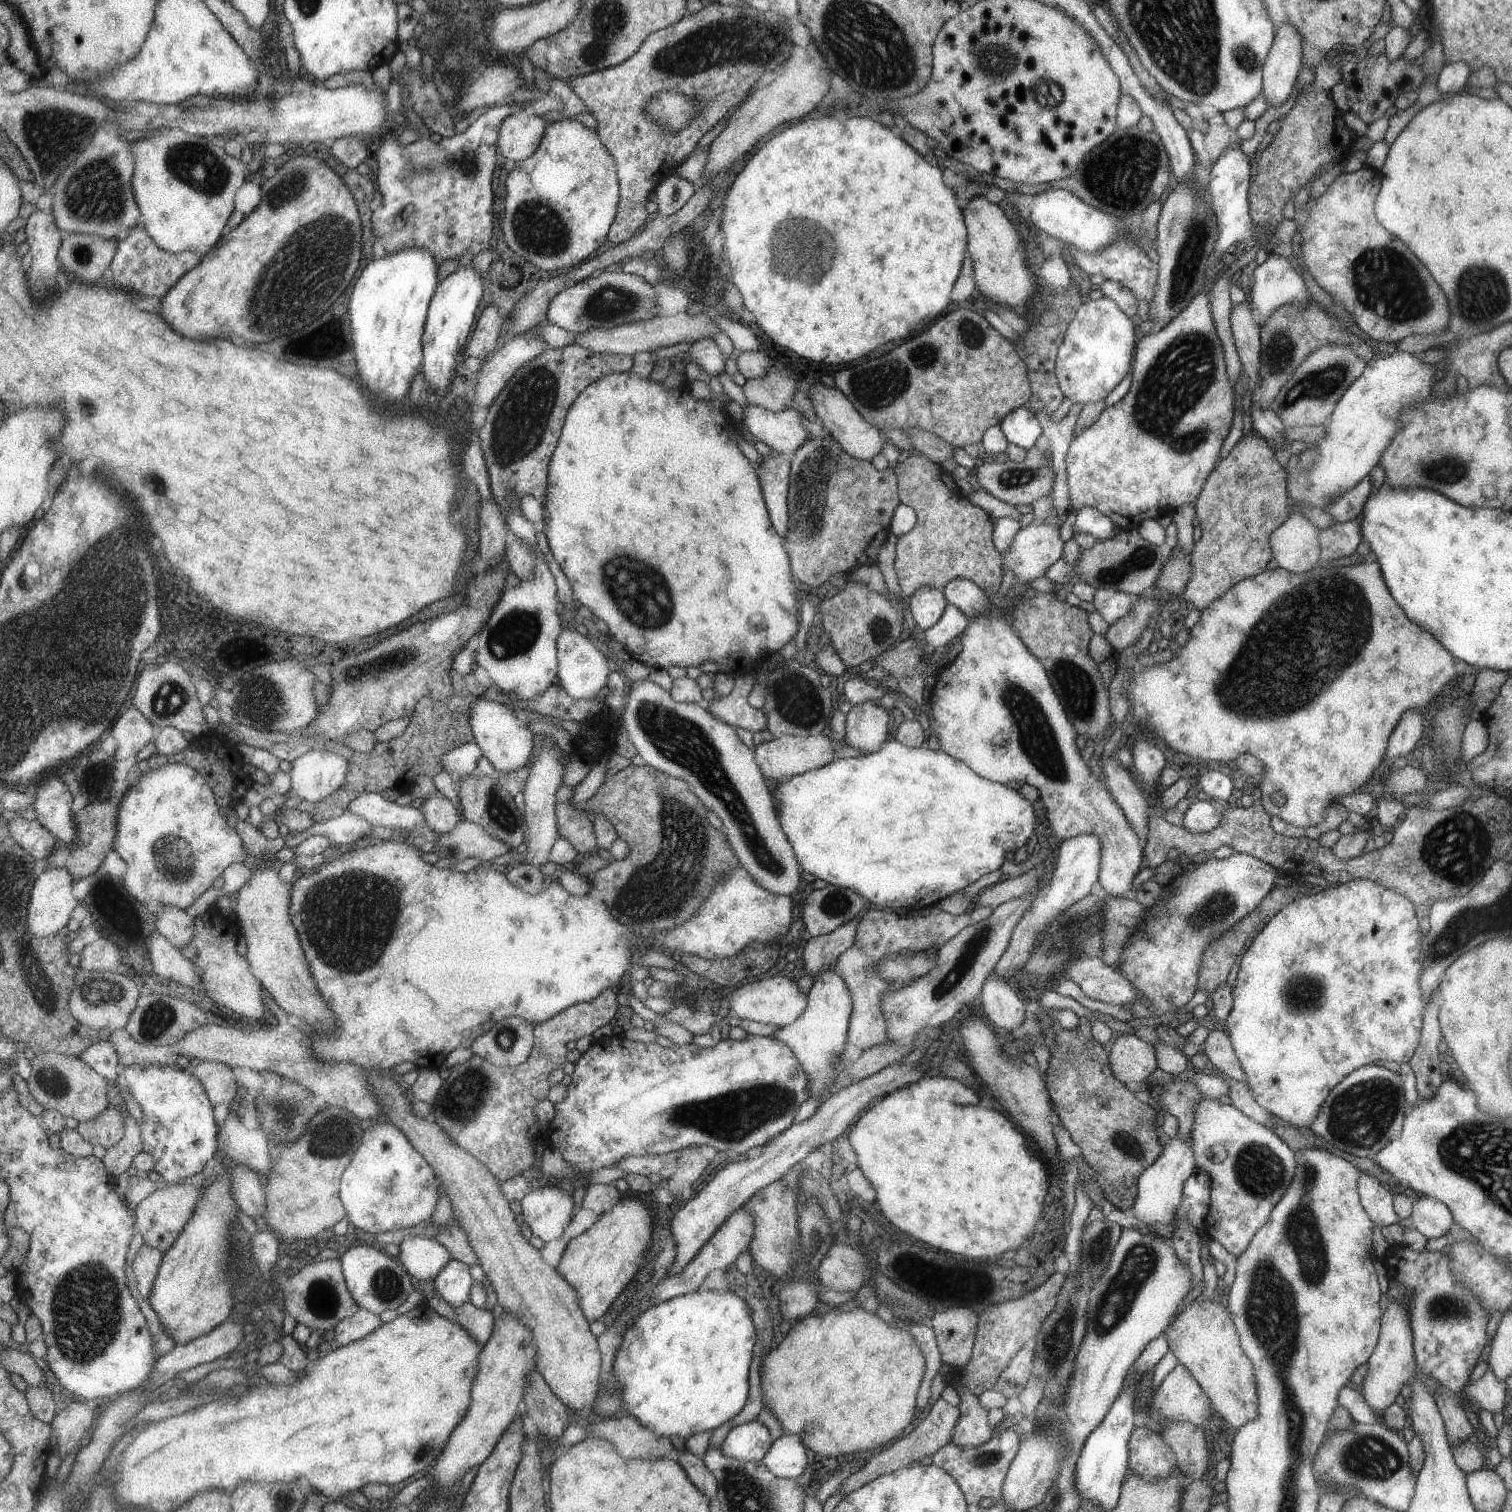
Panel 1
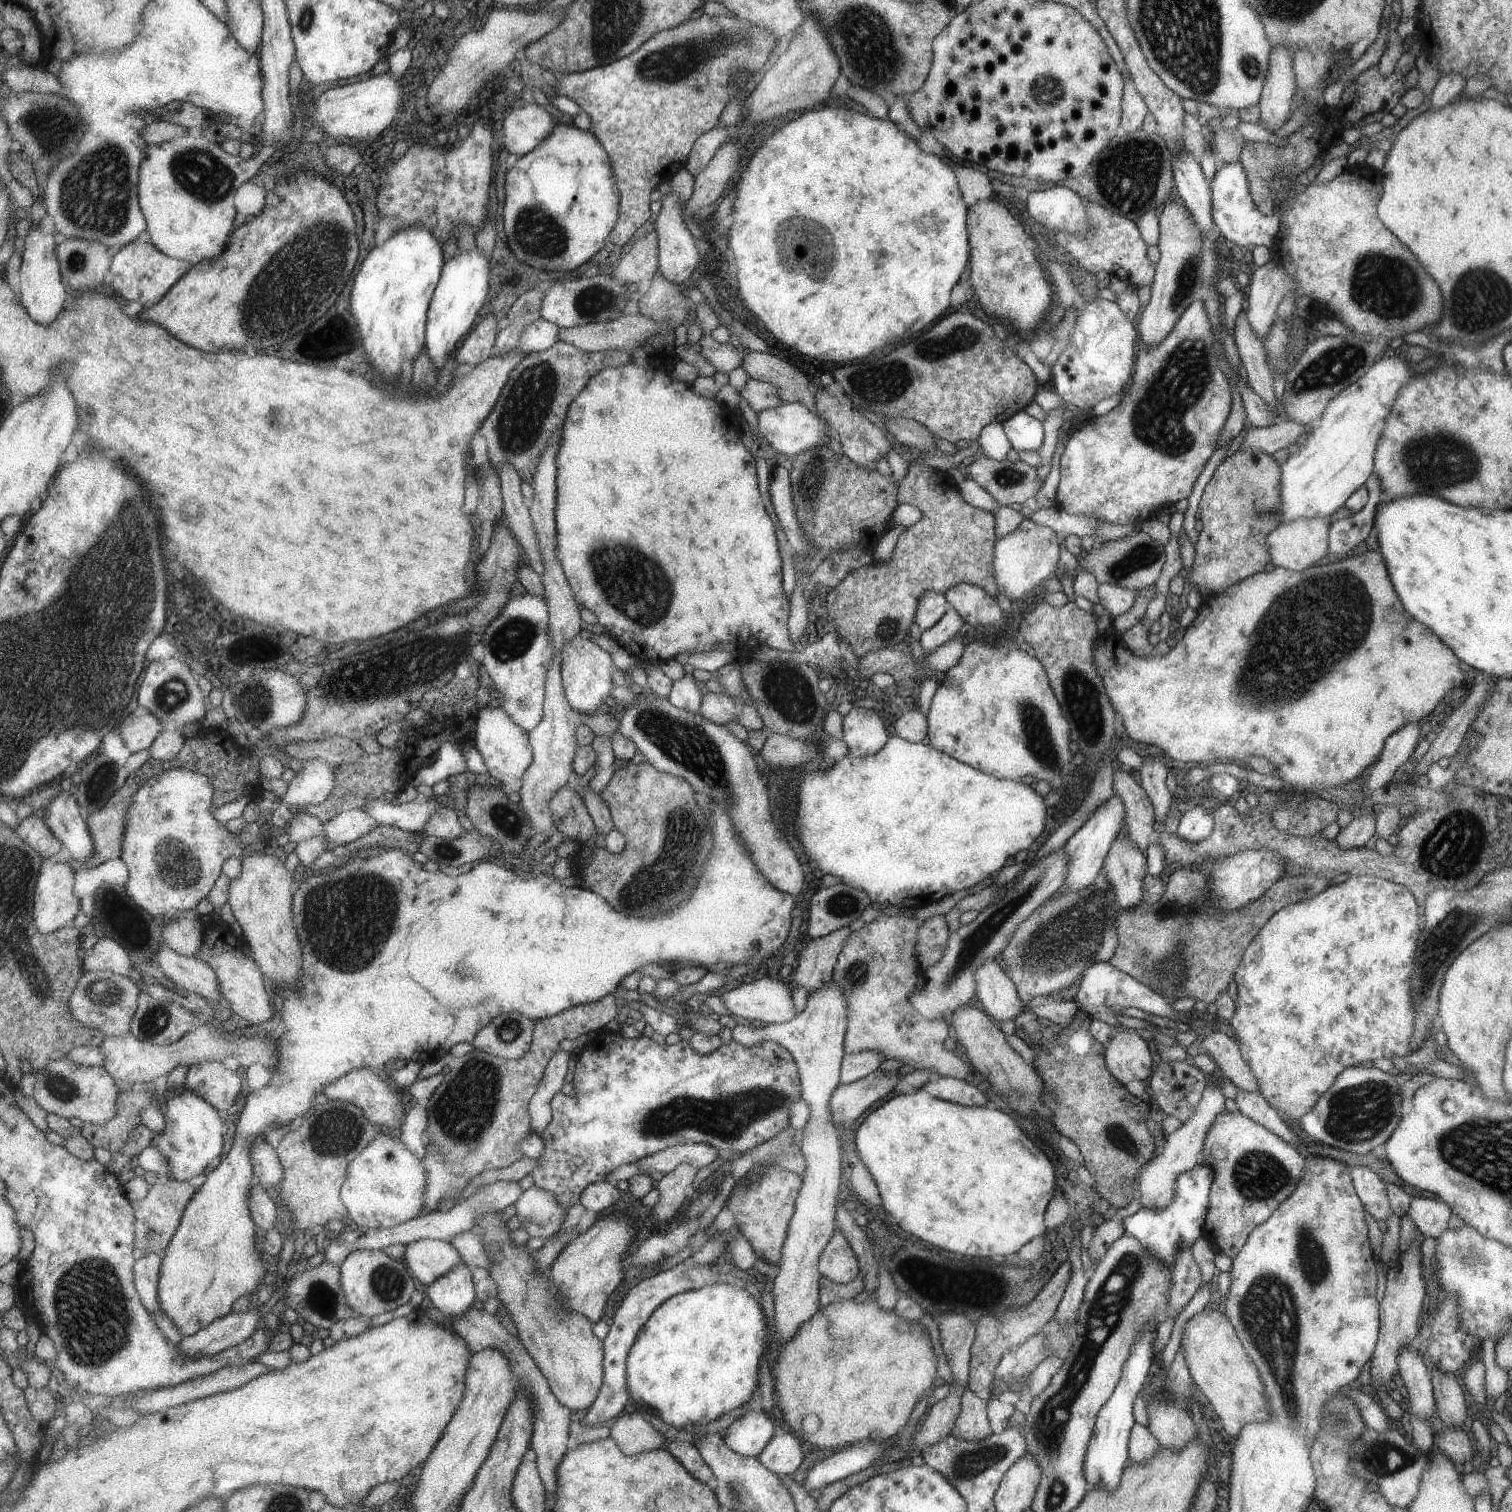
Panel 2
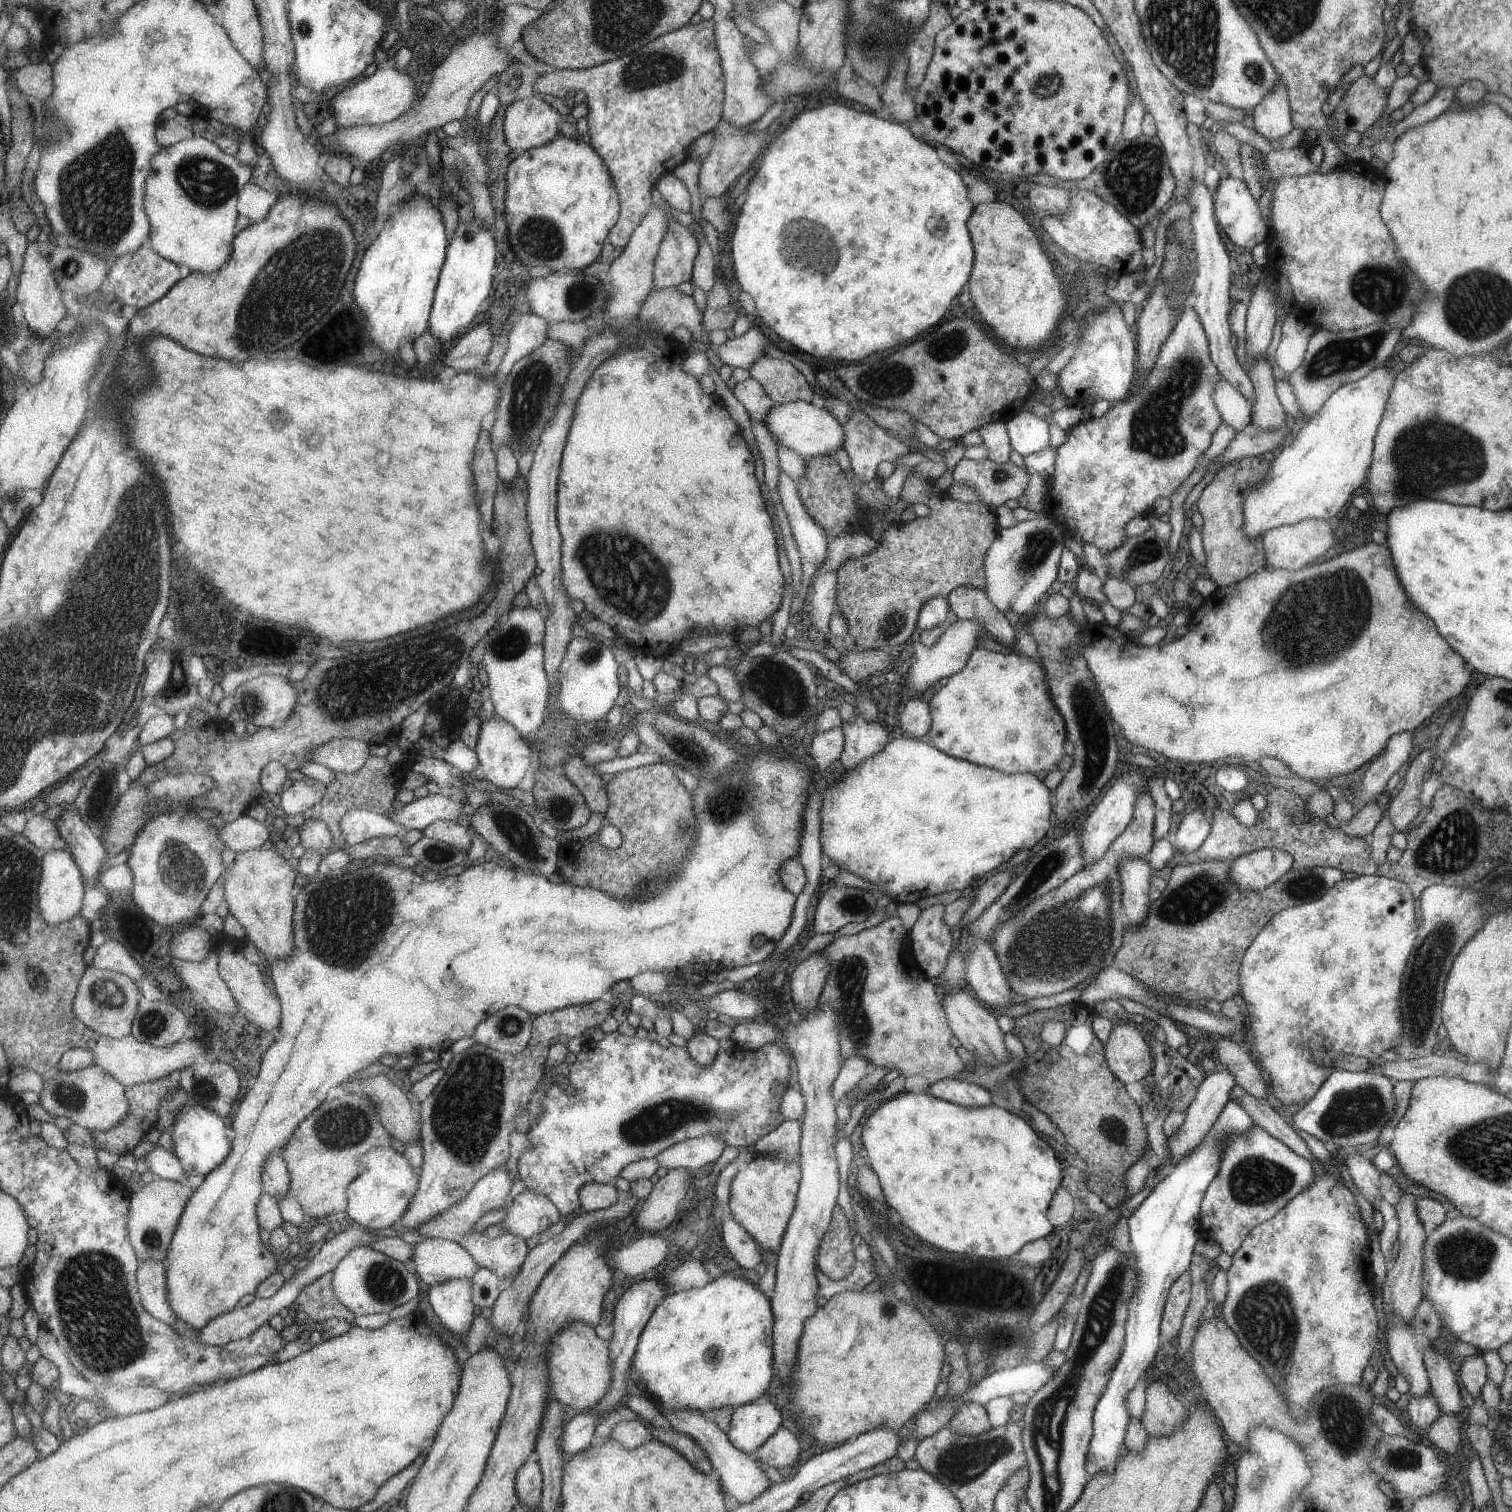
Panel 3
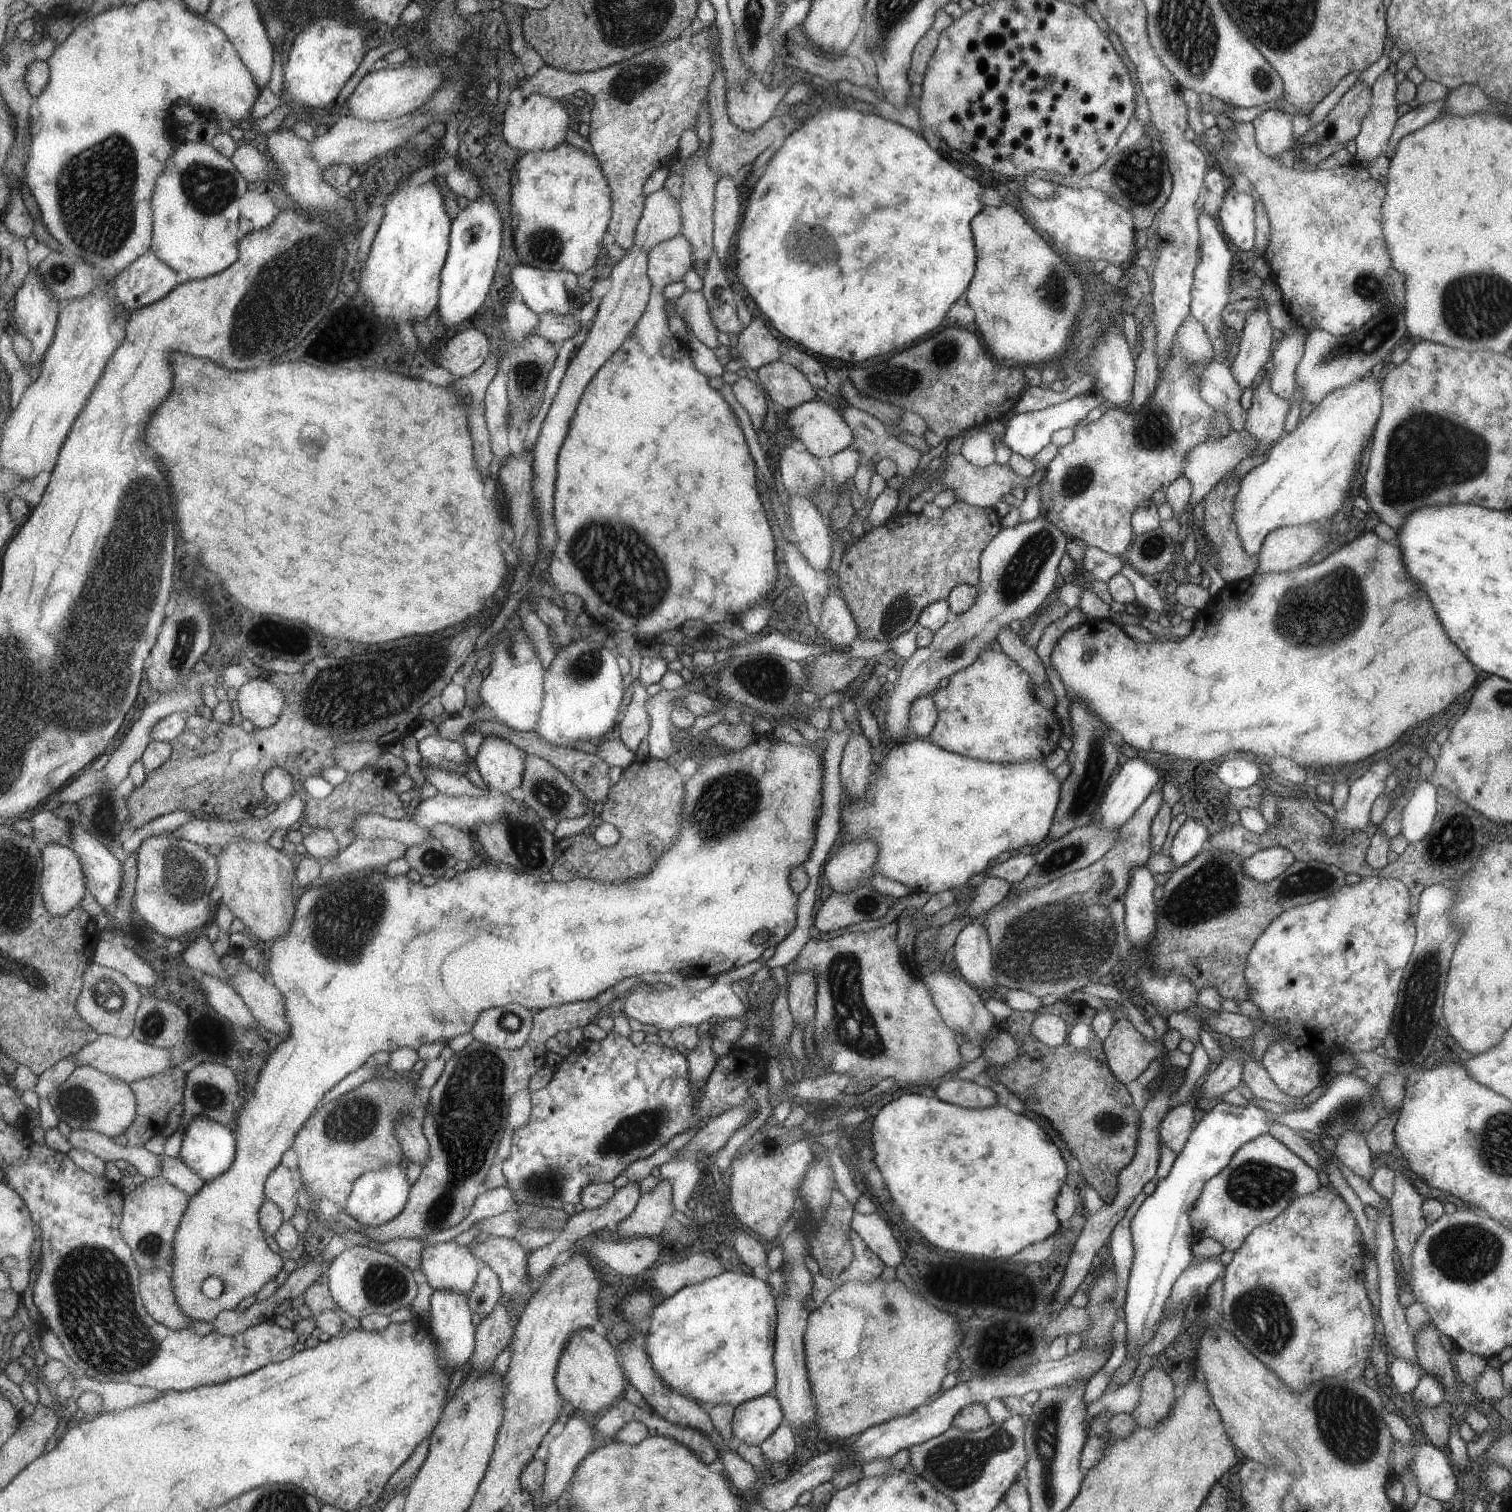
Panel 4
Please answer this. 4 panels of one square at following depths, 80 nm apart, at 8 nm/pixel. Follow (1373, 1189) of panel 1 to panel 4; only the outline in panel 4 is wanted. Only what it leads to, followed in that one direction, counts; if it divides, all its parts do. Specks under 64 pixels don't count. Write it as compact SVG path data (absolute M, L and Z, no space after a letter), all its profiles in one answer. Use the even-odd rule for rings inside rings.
M1345 1130L1341 1136L1334 1139L1337 1146L1334 1146L1333 1154L1343 1166L1347 1166L1353 1174L1369 1183L1375 1170L1372 1166L1372 1154L1367 1150L1365 1136L1366 1132Z

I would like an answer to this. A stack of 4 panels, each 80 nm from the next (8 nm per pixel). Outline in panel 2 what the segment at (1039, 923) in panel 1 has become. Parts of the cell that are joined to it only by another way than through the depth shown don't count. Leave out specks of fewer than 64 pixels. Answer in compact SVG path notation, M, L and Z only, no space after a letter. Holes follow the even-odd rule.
M1113 792L1112 796L1109 796L1107 800L1101 802L1090 816L1083 822L1083 825L1075 830L1074 834L1065 842L1063 846L1063 852L1067 856L1067 874L1065 874L1065 880L1063 884L1059 886L1059 892L1067 894L1067 892L1077 892L1085 886L1089 886L1093 880L1097 877L1097 872L1103 865L1103 860L1107 856L1109 848L1111 848L1111 842L1120 835L1121 830L1125 824L1125 806L1123 806L1123 800L1119 798L1119 794Z

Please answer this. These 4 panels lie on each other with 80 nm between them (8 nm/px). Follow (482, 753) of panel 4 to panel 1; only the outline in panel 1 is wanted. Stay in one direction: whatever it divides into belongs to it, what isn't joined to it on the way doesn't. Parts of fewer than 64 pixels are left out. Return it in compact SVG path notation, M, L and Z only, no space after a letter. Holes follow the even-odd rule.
M479 698L473 702L471 712L471 725L475 736L475 743L481 746L484 757L495 766L496 771L508 773L518 771L529 764L533 756L536 734L531 732L529 724L523 722L514 710L495 700Z

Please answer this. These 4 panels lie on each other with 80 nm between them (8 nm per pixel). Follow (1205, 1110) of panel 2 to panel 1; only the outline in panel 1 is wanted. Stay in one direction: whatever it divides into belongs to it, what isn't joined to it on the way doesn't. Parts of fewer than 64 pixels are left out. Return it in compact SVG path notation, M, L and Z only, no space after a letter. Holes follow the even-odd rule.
M1191 1132L1185 1138L1171 1136L1163 1148L1163 1154L1141 1172L1136 1183L1136 1201L1129 1212L1145 1224L1167 1224L1173 1218L1175 1208L1179 1206L1183 1180L1197 1170L1194 1158L1191 1150Z

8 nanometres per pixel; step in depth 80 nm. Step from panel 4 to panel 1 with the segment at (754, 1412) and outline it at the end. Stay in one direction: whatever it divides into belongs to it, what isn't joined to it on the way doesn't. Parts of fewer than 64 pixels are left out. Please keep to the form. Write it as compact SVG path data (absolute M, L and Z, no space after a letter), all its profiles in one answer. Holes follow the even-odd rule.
M703 1287L703 1289L699 1288L697 1291L678 1295L649 1307L649 1310L645 1310L629 1326L629 1334L625 1336L625 1342L623 1342L619 1356L617 1356L617 1362L614 1362L613 1370L617 1372L617 1386L619 1386L619 1392L623 1396L623 1404L625 1404L622 1413L628 1413L629 1416L637 1418L641 1422L641 1426L649 1428L657 1436L678 1436L679 1439L683 1438L684 1441L691 1434L717 1429L717 1426L727 1422L728 1418L735 1416L745 1405L747 1400L747 1370L749 1370L749 1362L751 1362L751 1354L753 1354L753 1344L755 1344L755 1328L753 1328L753 1322L749 1318L749 1310L743 1304L743 1300L737 1298L733 1292L719 1293ZM749 1420L739 1426L733 1426L727 1432L720 1448L725 1456L735 1460L761 1461L771 1445L767 1428L757 1420Z

